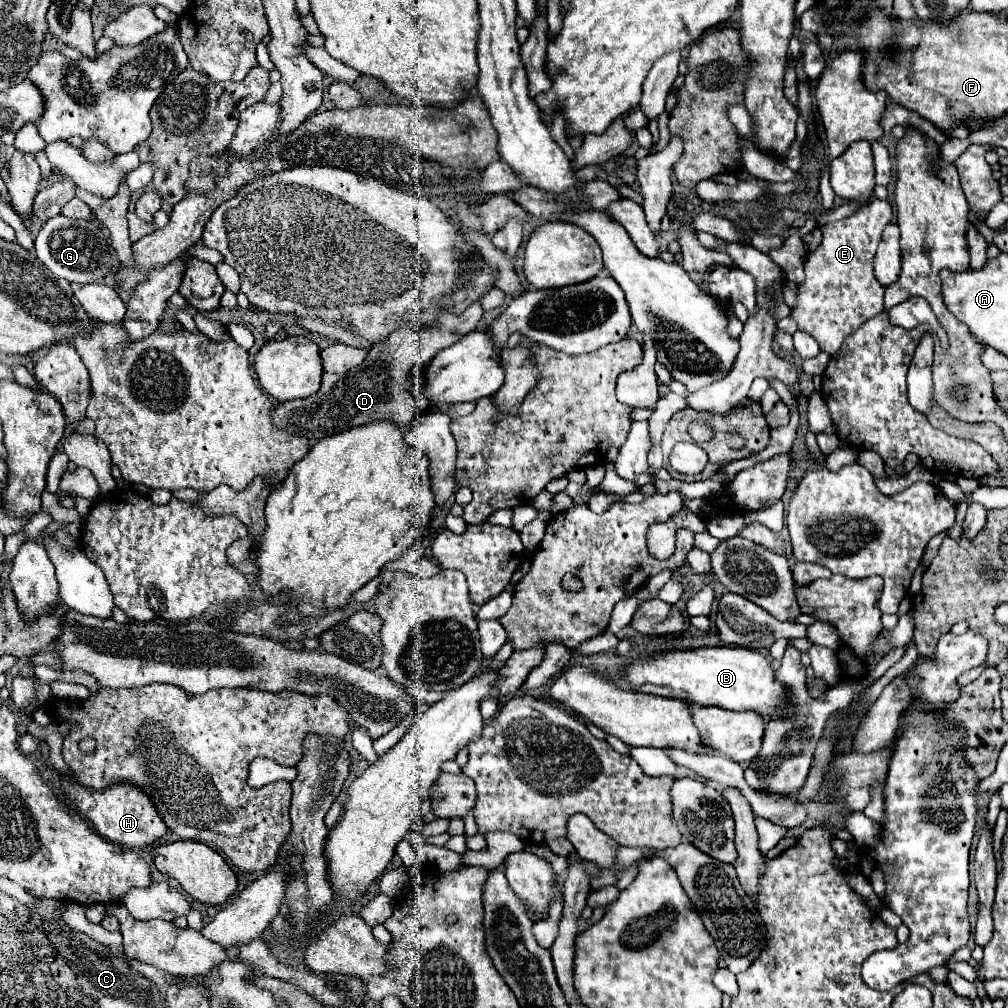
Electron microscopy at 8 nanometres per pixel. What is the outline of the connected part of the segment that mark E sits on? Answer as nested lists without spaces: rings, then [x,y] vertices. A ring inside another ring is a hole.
[[[875,198],[857,208],[851,216],[837,222],[827,222],[821,228],[823,242],[813,254],[807,256],[805,282],[799,286],[793,318],[801,330],[809,332],[829,356],[841,348],[845,336],[853,334],[863,322],[883,310],[885,288],[875,280],[873,260],[881,232],[891,222],[891,218],[891,202]]]

